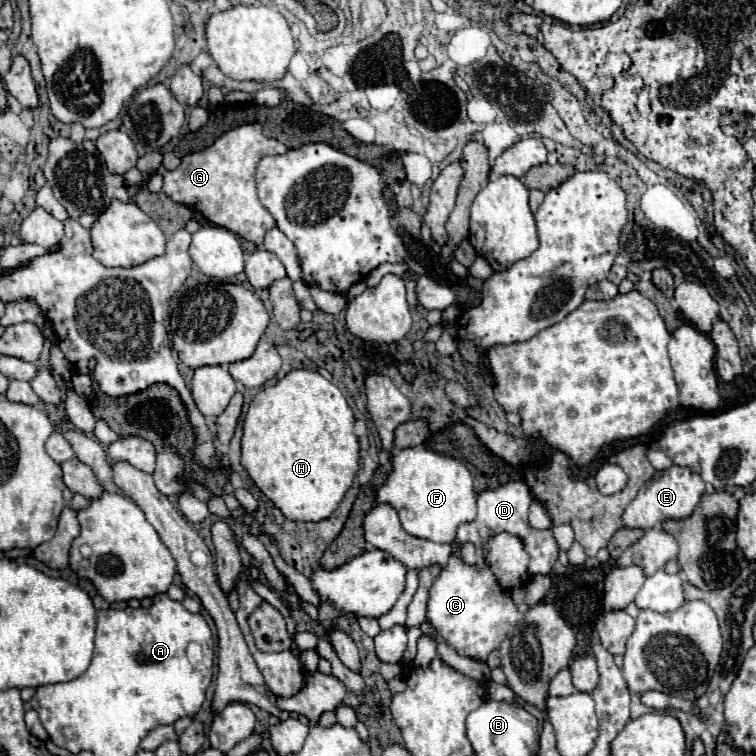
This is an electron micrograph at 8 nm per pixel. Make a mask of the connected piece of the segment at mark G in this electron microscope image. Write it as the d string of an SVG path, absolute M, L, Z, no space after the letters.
M258 122L233 128L228 134L220 136L210 148L186 154L176 170L164 170L162 192L176 204L184 204L202 212L204 218L208 218L212 224L222 226L260 246L264 234L272 230L276 222L258 200L254 170L260 158L270 154L284 154L286 150L286 144L280 140L264 136L264 130Z

